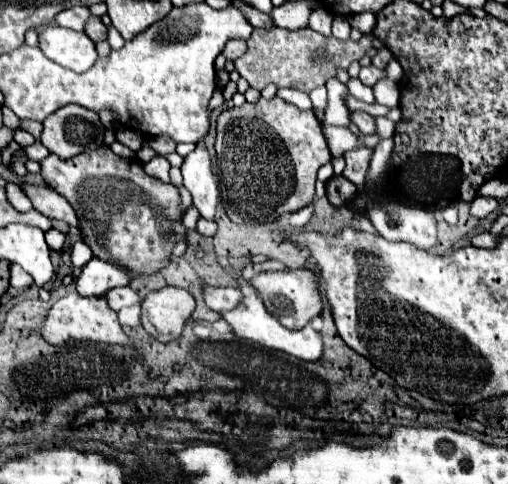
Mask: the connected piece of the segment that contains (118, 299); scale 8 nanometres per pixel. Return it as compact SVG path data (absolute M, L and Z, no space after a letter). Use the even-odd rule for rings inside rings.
M129 286L109 290L105 298L107 298L109 306L111 306L115 312L119 312L119 310L121 310L121 308L125 308L125 306L139 304L139 296L137 296L137 292L135 292L135 290L131 290Z

